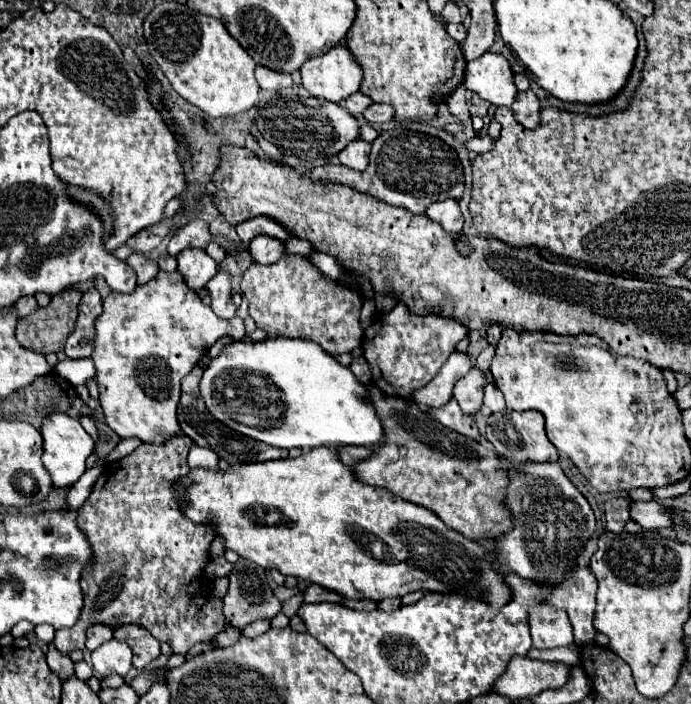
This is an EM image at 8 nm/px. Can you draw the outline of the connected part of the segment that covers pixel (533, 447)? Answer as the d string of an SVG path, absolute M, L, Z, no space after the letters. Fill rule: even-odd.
M505 411L505 413L493 413L487 421L487 433L485 437L491 441L495 447L497 455L507 457L509 461L515 463L525 463L525 461L557 461L557 449L545 435L545 419L539 411Z

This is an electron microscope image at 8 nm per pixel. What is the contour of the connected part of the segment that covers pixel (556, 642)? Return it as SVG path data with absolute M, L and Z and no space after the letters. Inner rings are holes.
M539 603L529 611L529 627L535 649L565 647L573 643L573 629L565 609Z

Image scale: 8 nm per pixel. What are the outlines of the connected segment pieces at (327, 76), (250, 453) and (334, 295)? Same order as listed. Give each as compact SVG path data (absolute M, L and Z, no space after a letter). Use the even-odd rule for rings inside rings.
M345 45L329 49L323 57L307 59L299 71L301 83L311 95L333 103L355 93L363 79L359 63Z
M197 365L183 381L181 381L181 401L179 401L179 409L177 409L177 419L179 425L183 429L183 433L187 437L191 437L193 441L197 441L203 447L213 449L221 459L225 459L227 463L255 463L255 461L269 461L269 459L285 459L287 457L287 449L277 449L271 445L263 445L259 441L253 441L249 437L243 437L239 433L233 433L231 429L225 429L225 425L221 425L219 421L215 421L215 417L211 417L199 397L199 379L201 379L203 367Z
M283 255L277 263L273 265L259 265L259 263L251 263L251 267L243 273L241 277L241 293L243 297L247 297L249 301L249 315L253 317L255 325L259 329L263 329L267 333L269 339L273 337L289 337L289 339L307 339L307 341L315 341L317 345L321 345L327 353L351 353L353 349L357 349L361 345L361 339L363 339L363 327L361 327L361 321L359 321L359 315L361 315L361 305L363 305L363 297L355 291L355 289L349 289L345 285L339 285L337 281L327 281L319 271L315 271L315 265L311 265L311 261L307 261L307 257L303 255Z

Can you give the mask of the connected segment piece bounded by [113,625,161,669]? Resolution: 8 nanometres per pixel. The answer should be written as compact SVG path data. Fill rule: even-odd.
M121 625L113 629L113 637L125 641L133 649L132 664L135 669L144 669L159 657L159 641L141 625Z

